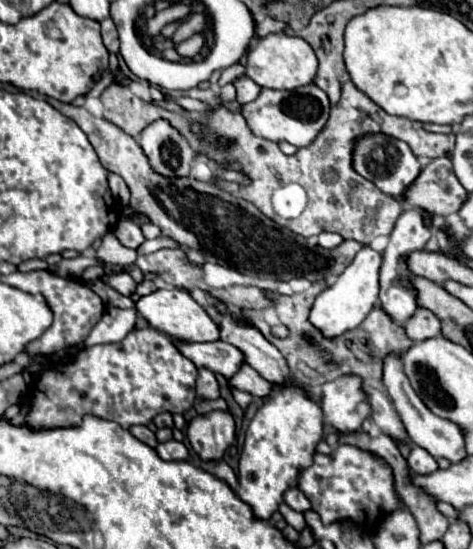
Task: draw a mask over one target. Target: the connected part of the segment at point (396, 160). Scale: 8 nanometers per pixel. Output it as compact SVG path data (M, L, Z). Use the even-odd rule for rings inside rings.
M364 134L356 138L352 150L352 166L360 176L364 176L372 184L376 184L384 194L394 198L400 196L406 190L406 184L410 184L420 172L420 162L412 154L410 146L386 134Z

